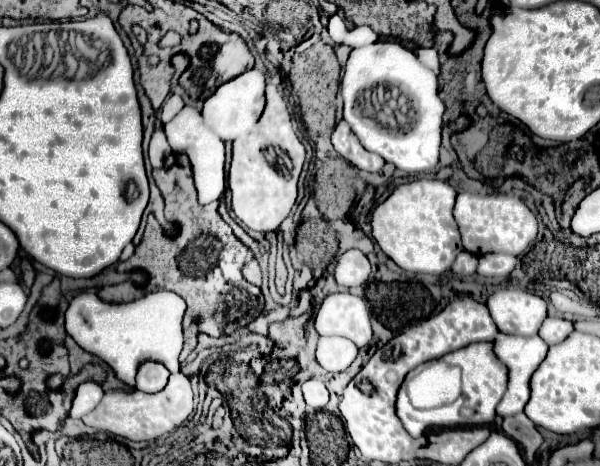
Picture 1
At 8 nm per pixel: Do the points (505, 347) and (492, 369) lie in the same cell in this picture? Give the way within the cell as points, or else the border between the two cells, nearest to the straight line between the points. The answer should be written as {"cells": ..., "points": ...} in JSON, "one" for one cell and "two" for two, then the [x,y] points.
{"cells":"two","points":[[493,341],[496,355],[498,355],[499,360],[503,364],[506,364],[509,371],[507,391],[496,407],[497,414]]}

